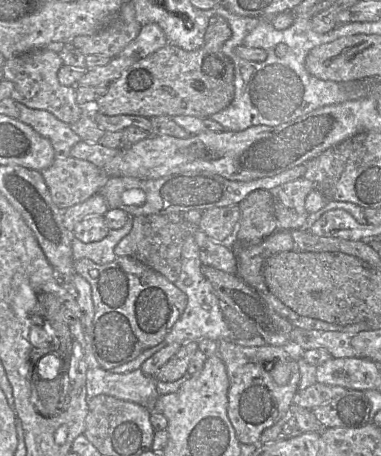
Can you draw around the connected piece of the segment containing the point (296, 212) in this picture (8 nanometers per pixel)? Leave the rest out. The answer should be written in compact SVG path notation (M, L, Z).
M301 177L269 190L273 197L278 230L293 231L305 228L309 216L305 201L312 189L312 183Z

